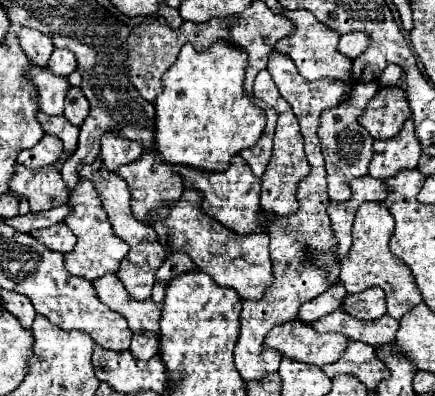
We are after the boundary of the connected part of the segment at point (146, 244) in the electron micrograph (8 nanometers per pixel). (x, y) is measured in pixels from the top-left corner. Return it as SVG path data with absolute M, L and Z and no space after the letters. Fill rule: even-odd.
M100 158L94 164L90 164L90 166L82 166L78 172L80 172L82 178L86 178L86 180L90 180L94 184L94 188L96 188L100 200L102 200L102 208L106 210L108 220L110 220L110 224L114 228L114 234L120 236L130 246L130 252L122 260L120 270L118 270L120 282L124 284L124 288L128 290L128 294L134 296L136 300L148 300L150 294L152 294L152 284L156 280L154 278L156 276L156 270L158 270L158 266L166 258L164 244L160 244L154 228L138 222L132 216L132 212L130 212L130 190L128 190L128 184L120 176L116 176L114 172L106 170Z

